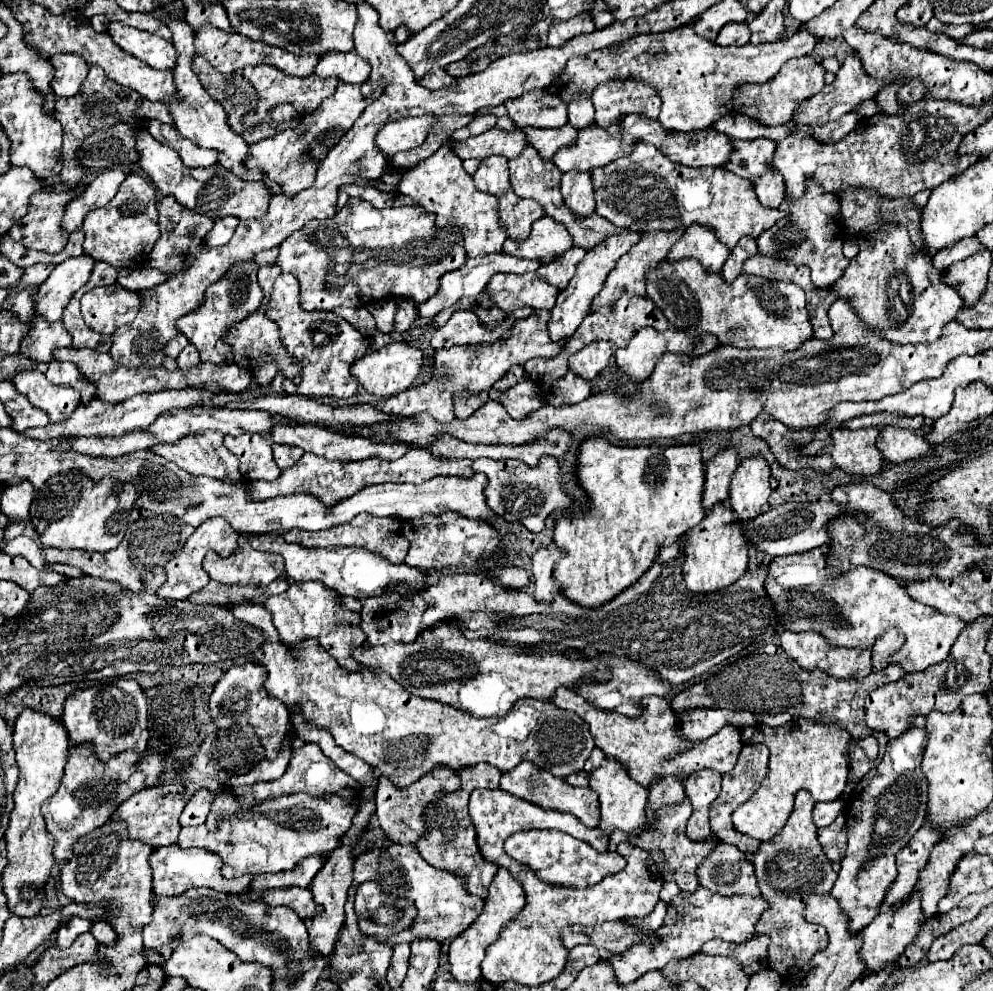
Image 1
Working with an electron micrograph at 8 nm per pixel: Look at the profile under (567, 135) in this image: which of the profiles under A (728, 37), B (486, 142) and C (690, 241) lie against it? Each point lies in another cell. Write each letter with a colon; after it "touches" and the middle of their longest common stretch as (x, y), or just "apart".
A: apart
B: touches (524, 136)
C: apart

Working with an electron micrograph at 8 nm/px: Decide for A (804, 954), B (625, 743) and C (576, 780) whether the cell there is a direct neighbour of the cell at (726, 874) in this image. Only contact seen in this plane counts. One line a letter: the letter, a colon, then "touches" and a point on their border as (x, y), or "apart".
A: touches (755, 874)
B: apart
C: apart

